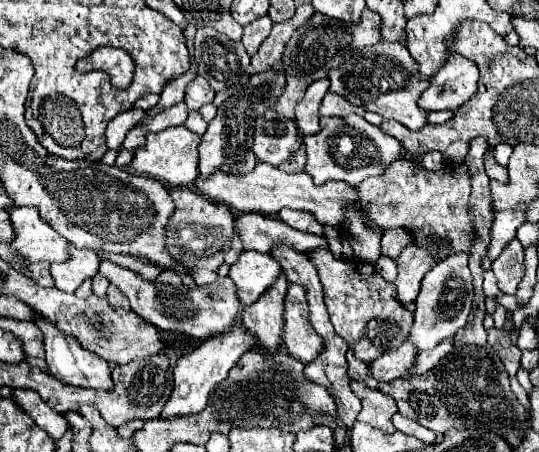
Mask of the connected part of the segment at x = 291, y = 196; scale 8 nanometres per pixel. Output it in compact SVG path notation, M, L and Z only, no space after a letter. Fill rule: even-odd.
M260 161L256 163L256 167L250 173L244 173L244 175L230 175L222 169L214 171L208 177L198 175L194 181L194 189L212 201L220 201L228 207L234 207L240 213L254 211L260 215L274 217L282 207L308 211L308 213L316 215L316 221L322 225L330 225L340 231L344 227L344 233L348 231L348 223L344 217L346 209L352 209L368 219L368 211L358 201L358 191L352 185L342 183L342 181L326 181L324 185L314 185L308 173L290 173L288 175L288 173L280 171L278 167L270 167Z

